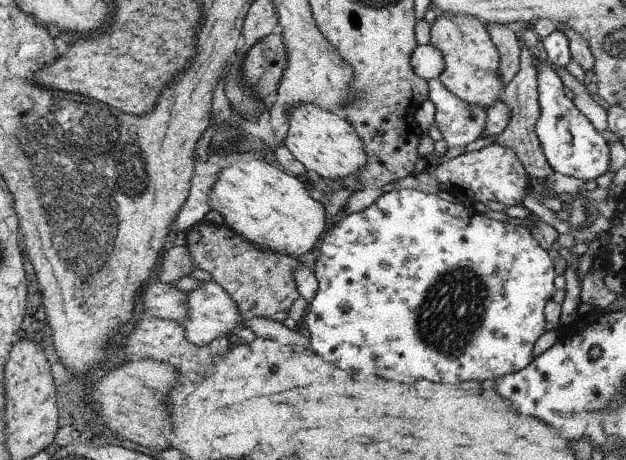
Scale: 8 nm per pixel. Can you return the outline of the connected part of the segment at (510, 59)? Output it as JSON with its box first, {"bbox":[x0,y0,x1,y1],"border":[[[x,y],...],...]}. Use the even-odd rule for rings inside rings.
{"bbox":[488,24,520,86],"border":[[[489,24],[488,33],[498,52],[498,77],[506,86],[517,74],[520,65],[520,44],[516,34],[501,24]]]}

